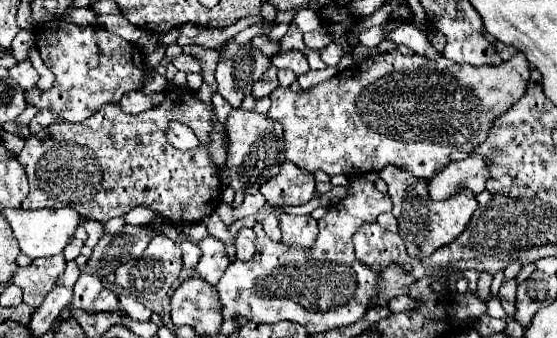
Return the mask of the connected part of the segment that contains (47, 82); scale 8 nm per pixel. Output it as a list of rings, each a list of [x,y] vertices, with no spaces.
[[[35,47],[31,49],[29,59],[31,59],[33,67],[37,69],[37,73],[41,75],[41,79],[37,81],[37,89],[39,89],[39,91],[47,91],[47,89],[51,89],[51,87],[53,87],[53,83],[55,83],[55,75],[53,75],[53,71],[43,63],[43,59],[39,57],[39,51],[37,51]]]

